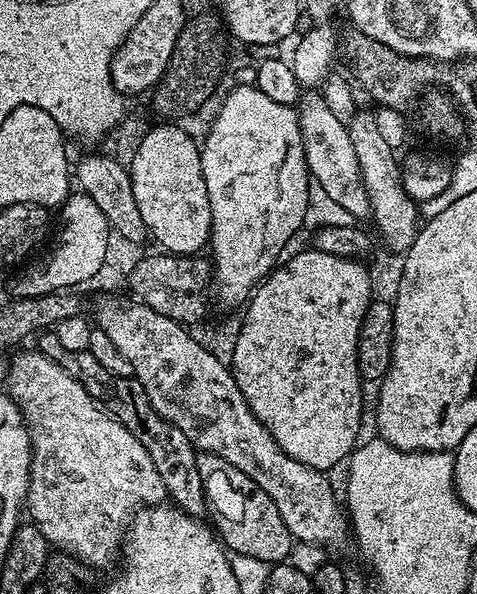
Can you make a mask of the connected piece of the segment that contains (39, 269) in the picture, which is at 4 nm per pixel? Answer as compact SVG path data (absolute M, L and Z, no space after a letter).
M79 190L73 191L64 201L58 215L60 229L56 232L56 245L53 246L52 253L37 264L28 262L19 269L21 272L12 280L13 297L34 298L61 290L76 290L79 289L79 284L94 279L103 270L104 263L108 260L110 229L106 214L102 214L102 209L94 202L94 198Z

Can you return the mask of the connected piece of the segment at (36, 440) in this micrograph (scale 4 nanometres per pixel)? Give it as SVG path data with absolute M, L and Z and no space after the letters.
M39 350L20 352L16 357L14 355L11 357L8 365L6 391L12 397L12 401L20 407L20 412L24 415L24 423L28 425L28 437L32 439L32 469L30 470L28 499L26 501L27 515L28 512L32 515L29 516L31 523L36 524L53 549L69 552L71 556L76 556L89 568L99 570L99 568L110 567L112 563L115 565L133 515L145 506L165 503L164 483L154 466L154 458L150 458L150 454L146 454L146 446L142 446L142 442L138 442L138 438L134 438L134 434L130 434L130 430L126 430L126 426L122 426L122 422L118 422L109 412L105 412L94 398L90 398L90 394L86 394L84 387L73 376L66 374L62 365L46 358L46 354L42 354Z

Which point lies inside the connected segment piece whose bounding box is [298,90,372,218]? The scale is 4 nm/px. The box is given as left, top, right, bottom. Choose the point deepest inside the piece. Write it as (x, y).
(330, 155)

